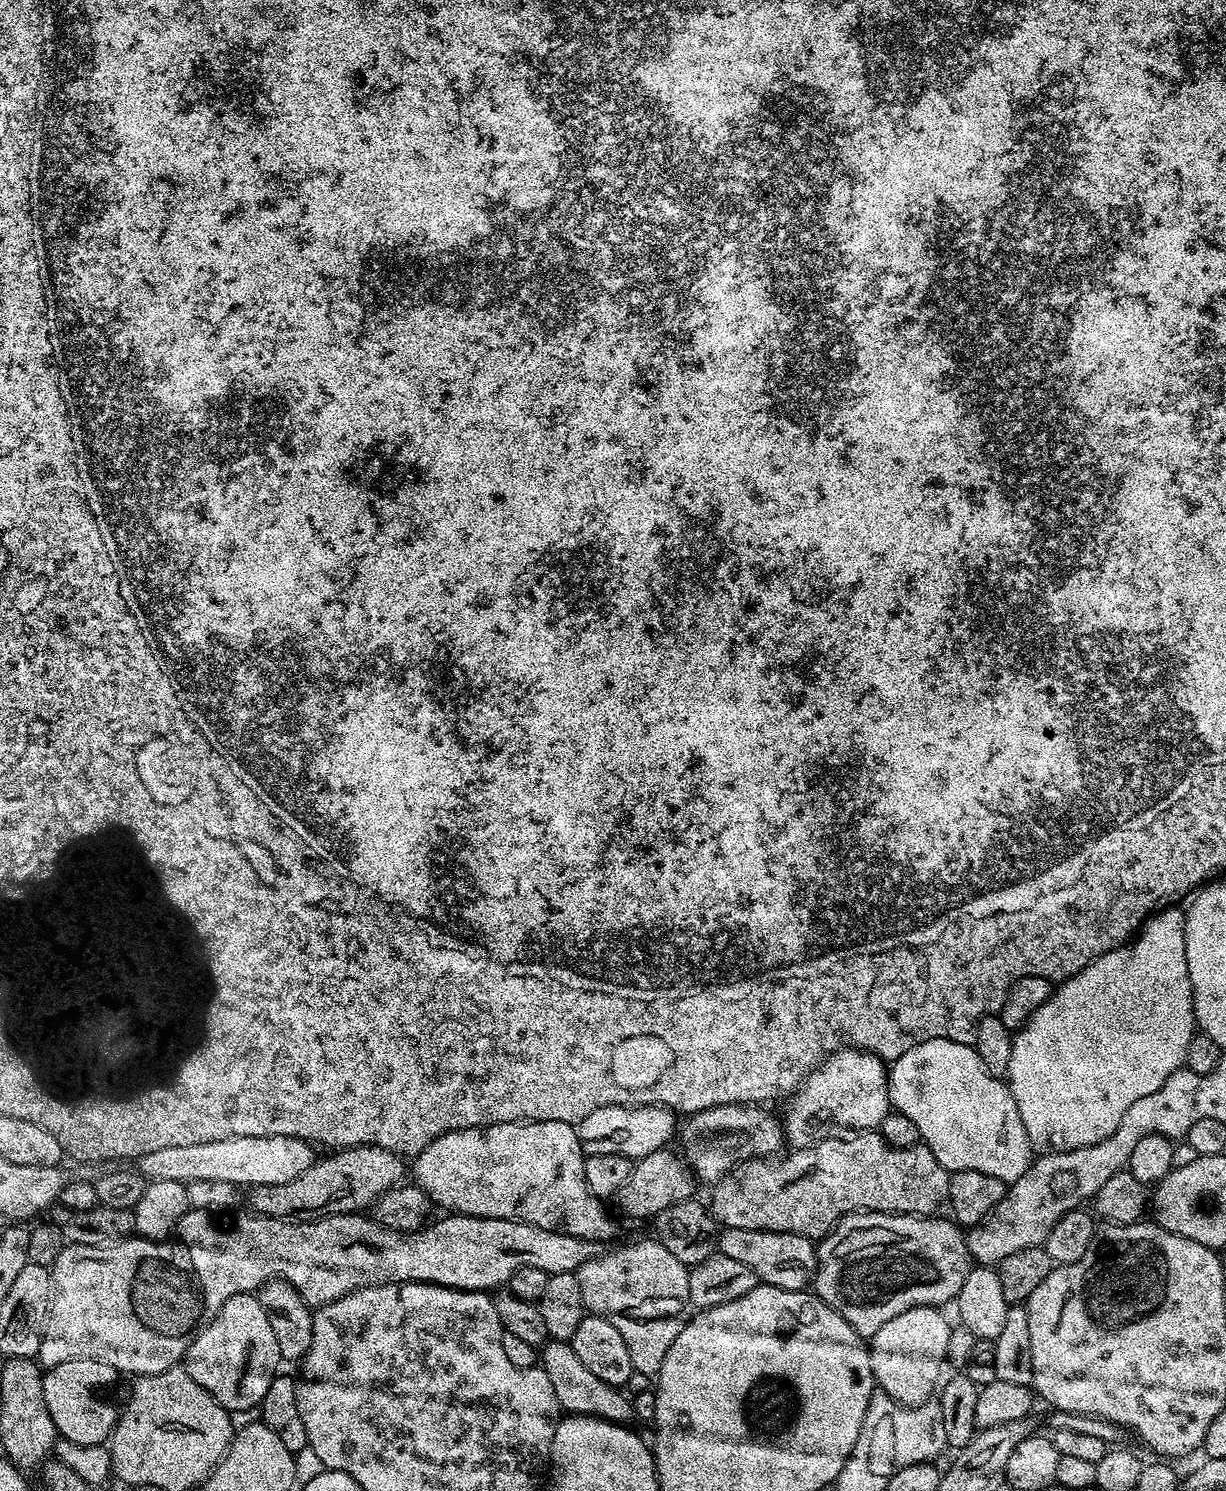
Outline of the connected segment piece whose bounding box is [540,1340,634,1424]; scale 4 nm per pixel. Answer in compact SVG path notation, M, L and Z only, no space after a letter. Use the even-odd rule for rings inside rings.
M547 1341L540 1352L540 1366L544 1369L545 1374L550 1378L551 1385L554 1386L554 1394L557 1405L571 1415L592 1415L602 1417L612 1423L627 1423L628 1418L634 1414L634 1406L631 1399L615 1385L602 1382L594 1374L590 1373L586 1366L582 1365L578 1356L574 1354L571 1343L567 1341Z

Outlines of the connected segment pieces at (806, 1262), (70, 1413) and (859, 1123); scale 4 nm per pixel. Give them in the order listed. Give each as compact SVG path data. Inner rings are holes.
M724 1228L718 1236L719 1255L729 1256L748 1265L757 1281L791 1292L805 1291L813 1283L816 1274L816 1249L817 1245L809 1237L793 1232Z
M71 1360L43 1373L41 1386L46 1416L52 1420L55 1431L72 1444L104 1444L116 1424L115 1415L107 1416L107 1402L96 1397L96 1388L112 1380L113 1373L104 1372L104 1368L99 1360Z
M842 1048L820 1061L803 1077L800 1089L792 1096L782 1115L782 1127L792 1148L806 1148L813 1143L812 1128L837 1120L853 1124L853 1129L868 1130L890 1114L890 1084L885 1061L871 1050Z

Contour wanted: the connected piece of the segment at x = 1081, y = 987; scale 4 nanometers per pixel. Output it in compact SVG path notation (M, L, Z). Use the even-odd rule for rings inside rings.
M1164 906L1144 921L1138 935L1131 942L1123 944L1120 948L1102 954L1090 966L1086 966L1069 980L1057 983L1052 996L1024 1023L1012 1037L1012 1053L1010 1066L1006 1073L1006 1083L1012 1090L1014 1102L1018 1102L1018 1110L1022 1114L1022 1122L1026 1126L1033 1141L1049 1140L1056 1150L1071 1150L1074 1148L1089 1148L1113 1136L1122 1118L1127 1116L1130 1106L1138 1102L1138 1098L1146 1098L1146 1094L1154 1094L1168 1078L1178 1069L1185 1067L1188 1059L1188 1047L1193 1036L1197 1035L1196 1011L1192 1005L1192 983L1186 966L1186 912L1183 907Z

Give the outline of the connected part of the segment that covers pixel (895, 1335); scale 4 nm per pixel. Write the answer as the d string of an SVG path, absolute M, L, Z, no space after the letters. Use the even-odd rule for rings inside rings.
M911 1308L886 1322L871 1337L868 1364L873 1381L895 1403L915 1407L923 1403L930 1386L932 1371L940 1364L950 1342L950 1328L939 1309Z

